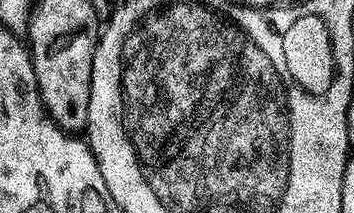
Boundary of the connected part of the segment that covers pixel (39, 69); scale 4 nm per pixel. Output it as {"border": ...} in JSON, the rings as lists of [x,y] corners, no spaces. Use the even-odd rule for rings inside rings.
{"border":[[[53,31],[53,37],[25,37],[43,106],[60,129],[83,131],[87,128],[93,55],[100,32]]]}

